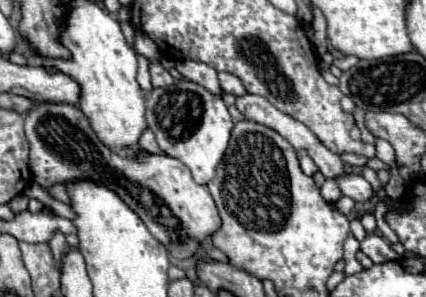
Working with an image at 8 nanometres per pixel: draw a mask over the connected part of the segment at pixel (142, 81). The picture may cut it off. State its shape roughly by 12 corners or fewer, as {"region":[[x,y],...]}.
{"region":[[138,55],[138,85],[144,93],[152,89],[148,59]]}

